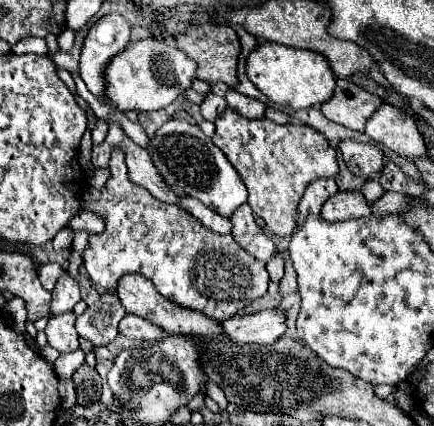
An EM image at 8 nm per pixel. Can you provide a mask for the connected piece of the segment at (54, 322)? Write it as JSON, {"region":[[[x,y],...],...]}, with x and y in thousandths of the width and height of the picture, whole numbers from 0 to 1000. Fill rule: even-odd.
{"region":[[[145,735],[113,744],[113,758],[104,768],[104,786],[118,815],[127,815],[141,829],[159,829],[182,819],[182,786],[173,777],[173,735]]]}

